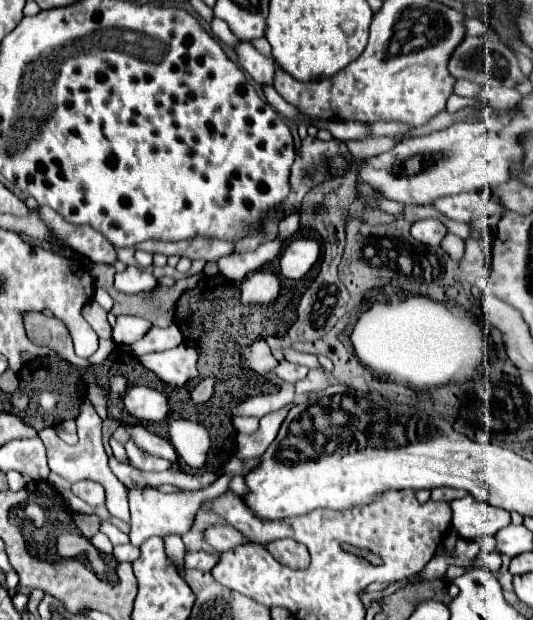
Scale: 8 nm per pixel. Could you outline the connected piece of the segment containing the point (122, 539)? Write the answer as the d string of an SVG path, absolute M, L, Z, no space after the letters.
M101 521L101 529L99 531L105 533L113 545L119 545L119 543L127 543L129 541L129 537L125 533L121 533L111 521Z

